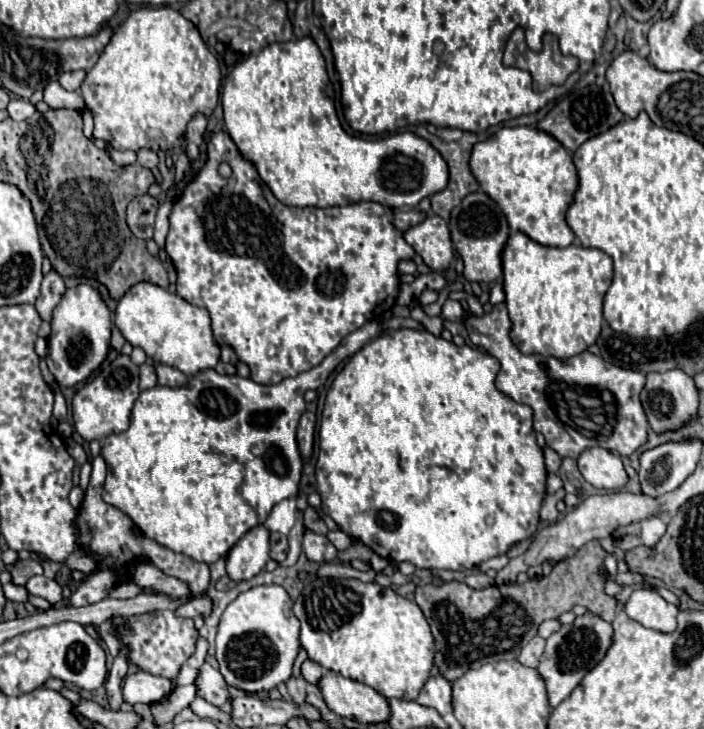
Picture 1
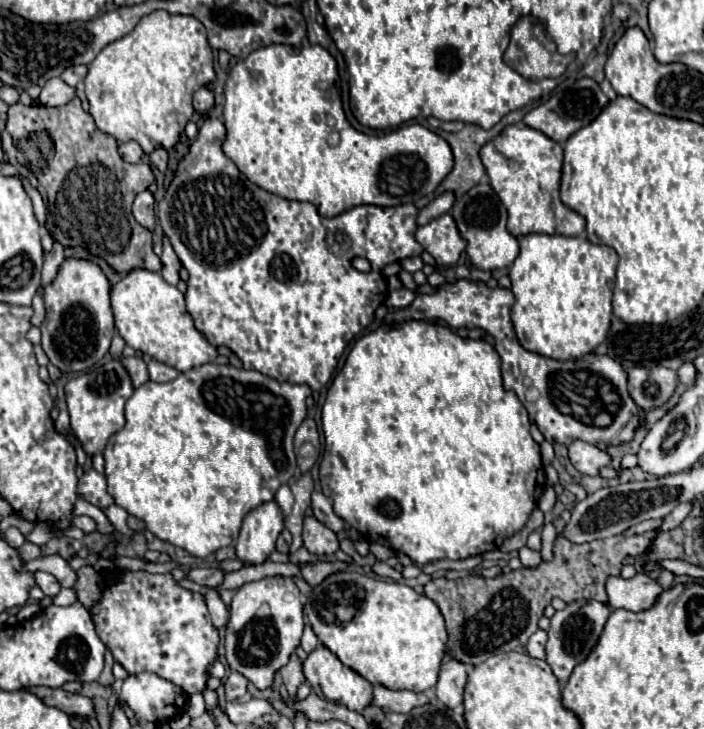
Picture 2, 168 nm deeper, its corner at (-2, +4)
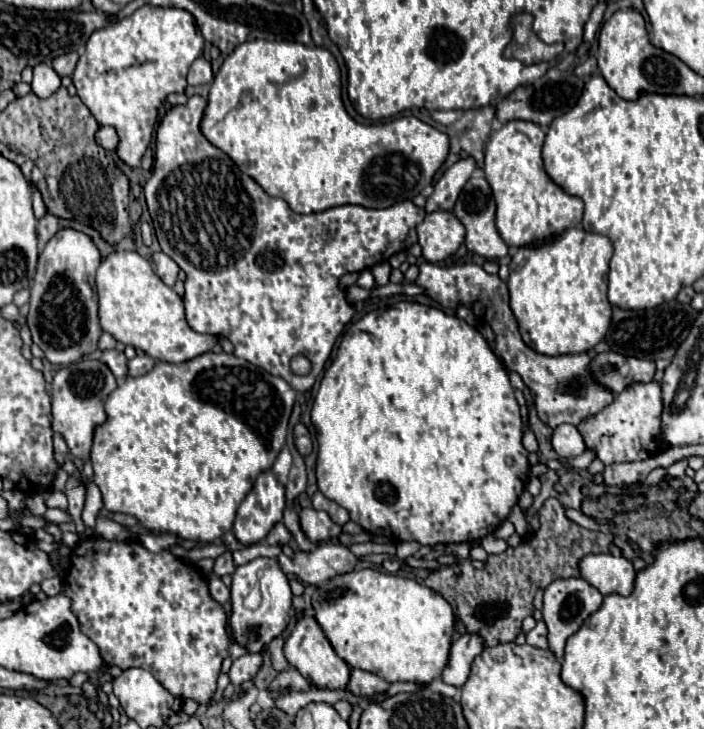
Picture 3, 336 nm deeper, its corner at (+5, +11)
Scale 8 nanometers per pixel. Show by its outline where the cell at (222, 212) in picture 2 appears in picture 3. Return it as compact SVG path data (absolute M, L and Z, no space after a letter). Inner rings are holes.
M193 95L187 105L177 105L163 117L157 129L155 169L143 187L163 253L187 273L183 295L187 325L197 333L229 339L237 357L283 377L295 391L309 391L325 369L343 327L357 313L345 299L339 279L345 271L363 271L415 245L415 225L423 221L425 211L413 201L401 201L389 209L341 205L321 213L295 213L283 199L267 195L227 153L205 139L201 133L205 107L207 101ZM297 355L311 361L313 369L309 375L295 375L291 371L291 359Z

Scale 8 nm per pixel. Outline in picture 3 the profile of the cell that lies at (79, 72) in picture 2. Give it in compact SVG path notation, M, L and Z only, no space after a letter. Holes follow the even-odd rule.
M67 53L67 55L61 55L53 61L53 69L57 71L59 77L69 77L77 65L77 59L79 55L77 53Z

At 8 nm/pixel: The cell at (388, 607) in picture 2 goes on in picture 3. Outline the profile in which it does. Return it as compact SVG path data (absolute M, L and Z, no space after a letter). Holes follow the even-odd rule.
M375 569L349 571L341 577L333 577L333 581L327 581L325 585L319 585L311 597L311 605L315 609L315 619L325 637L331 641L335 653L355 669L365 669L367 673L379 675L387 683L429 683L441 677L441 671L447 665L451 635L455 631L453 609L439 593L419 585L413 579Z

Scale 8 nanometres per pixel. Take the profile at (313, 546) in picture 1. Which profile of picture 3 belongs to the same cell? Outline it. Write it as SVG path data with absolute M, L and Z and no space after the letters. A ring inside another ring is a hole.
M313 507L299 511L299 523L311 543L325 543L341 533L341 527L333 523L325 511L317 511Z

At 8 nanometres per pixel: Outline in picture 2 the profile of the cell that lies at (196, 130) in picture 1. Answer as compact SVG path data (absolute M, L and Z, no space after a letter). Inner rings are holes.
M206 86L196 90L196 94L194 94L194 110L208 112L212 106L214 106L214 92L210 88L206 88Z

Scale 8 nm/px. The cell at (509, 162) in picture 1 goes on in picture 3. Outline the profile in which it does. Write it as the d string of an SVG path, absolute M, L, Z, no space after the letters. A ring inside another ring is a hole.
M509 121L493 131L485 145L487 181L497 203L497 229L507 245L523 247L543 243L569 227L577 227L583 219L583 201L579 197L569 197L545 173L541 159L543 143L545 133L539 125L529 121Z

